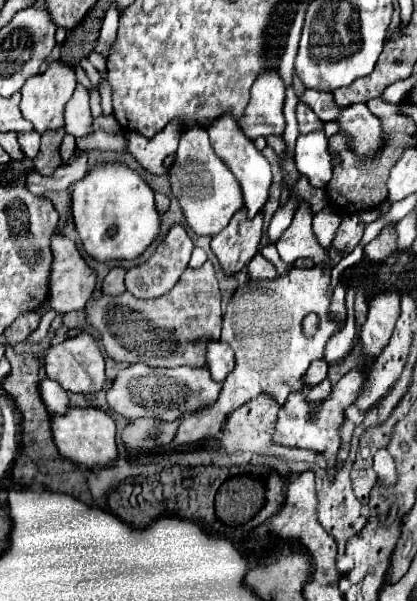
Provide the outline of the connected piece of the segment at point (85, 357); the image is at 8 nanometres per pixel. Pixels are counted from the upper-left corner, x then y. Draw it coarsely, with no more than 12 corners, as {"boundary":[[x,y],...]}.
{"boundary":[[90,334],[44,356],[50,380],[76,394],[100,392],[104,358]]}

